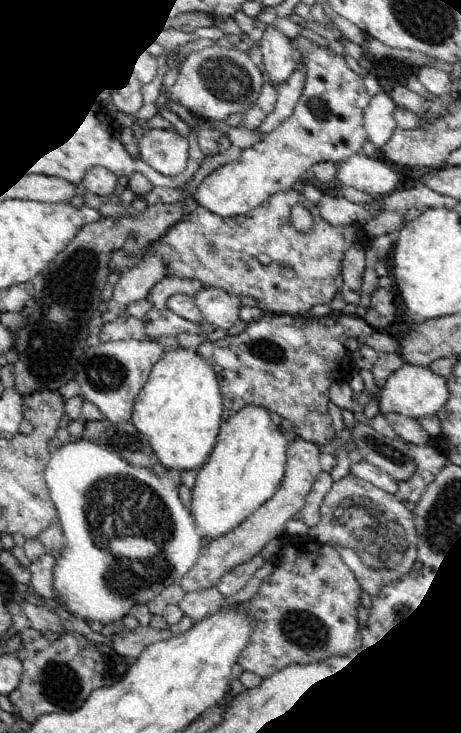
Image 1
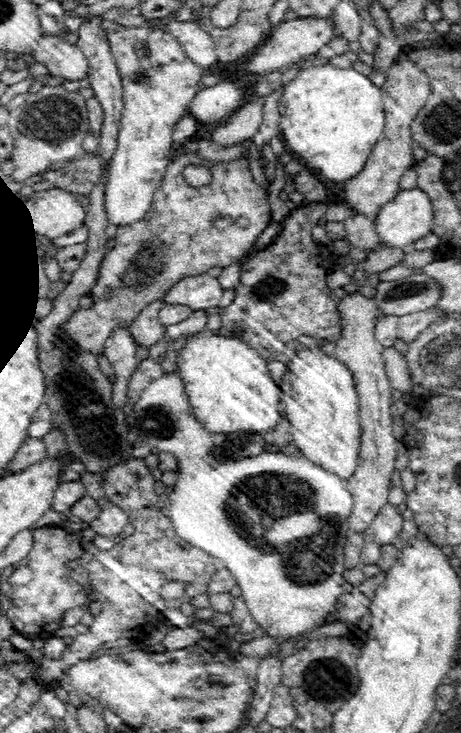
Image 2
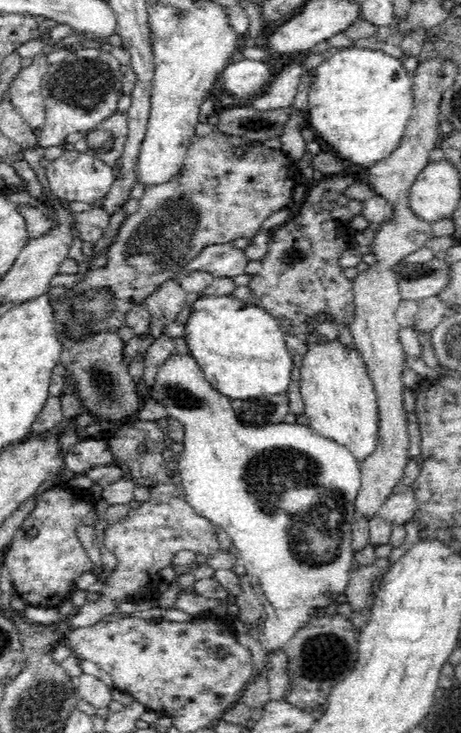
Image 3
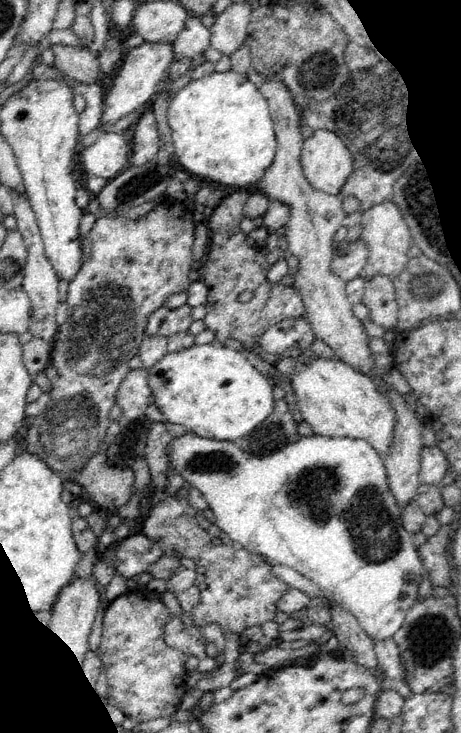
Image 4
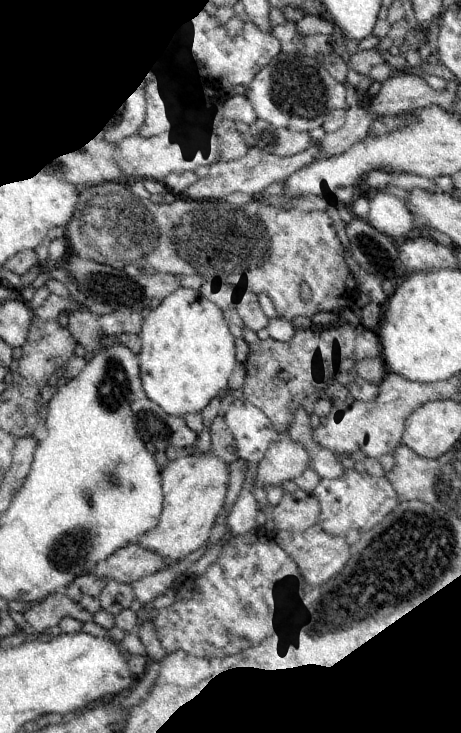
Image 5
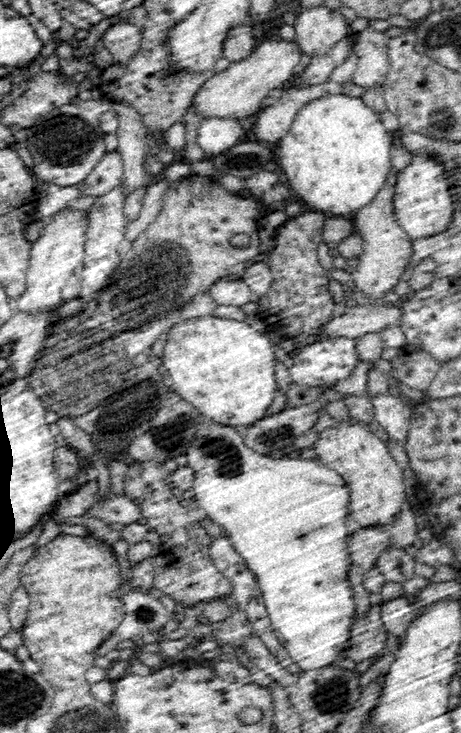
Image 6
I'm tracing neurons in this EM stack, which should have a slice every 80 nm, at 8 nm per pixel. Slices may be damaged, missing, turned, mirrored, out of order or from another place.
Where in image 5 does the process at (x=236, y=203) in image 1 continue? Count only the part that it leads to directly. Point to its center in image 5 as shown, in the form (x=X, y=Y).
(x=433, y=144)

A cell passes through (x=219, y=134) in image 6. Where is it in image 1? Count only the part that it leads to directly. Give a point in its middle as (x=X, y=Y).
(x=375, y=178)

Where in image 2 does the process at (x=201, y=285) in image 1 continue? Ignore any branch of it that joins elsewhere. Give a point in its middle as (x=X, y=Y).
(x=146, y=328)

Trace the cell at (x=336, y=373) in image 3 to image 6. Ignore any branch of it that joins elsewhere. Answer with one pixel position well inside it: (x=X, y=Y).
(x=375, y=481)

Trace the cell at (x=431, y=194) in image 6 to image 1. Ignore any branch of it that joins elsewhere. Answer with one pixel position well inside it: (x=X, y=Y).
(x=413, y=391)

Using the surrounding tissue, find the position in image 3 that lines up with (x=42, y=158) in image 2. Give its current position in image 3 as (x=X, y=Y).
(x=71, y=121)

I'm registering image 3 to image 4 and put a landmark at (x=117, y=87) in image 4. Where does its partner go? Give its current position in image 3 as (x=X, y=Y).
(x=284, y=25)

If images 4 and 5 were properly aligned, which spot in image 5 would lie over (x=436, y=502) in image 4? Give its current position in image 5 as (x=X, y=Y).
(x=116, y=601)

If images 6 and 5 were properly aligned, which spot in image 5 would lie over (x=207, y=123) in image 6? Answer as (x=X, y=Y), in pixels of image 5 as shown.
(x=388, y=203)

